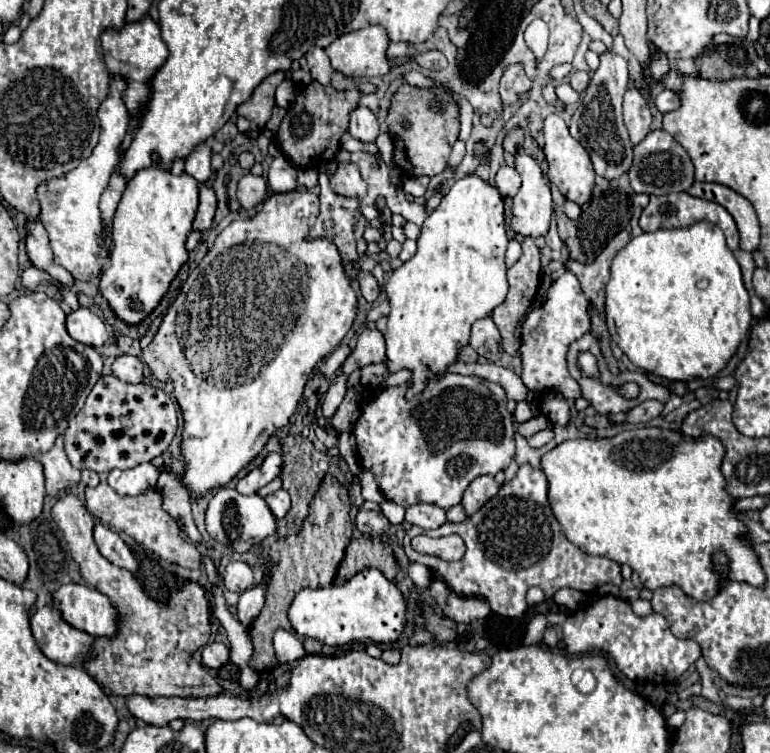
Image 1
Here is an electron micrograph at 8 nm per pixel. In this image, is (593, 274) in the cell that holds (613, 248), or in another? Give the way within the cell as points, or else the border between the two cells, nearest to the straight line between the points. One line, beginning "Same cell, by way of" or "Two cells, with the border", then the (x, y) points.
Same cell, by way of (601, 261)

